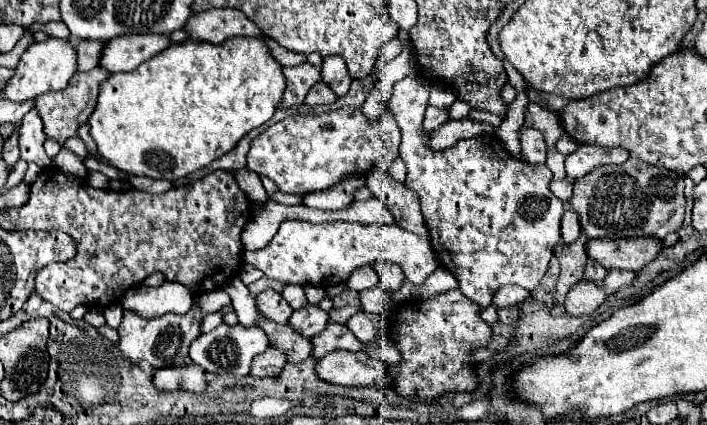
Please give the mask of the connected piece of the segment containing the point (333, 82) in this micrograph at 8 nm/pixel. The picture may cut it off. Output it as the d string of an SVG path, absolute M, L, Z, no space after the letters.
M326 56L322 62L322 82L326 82L338 96L344 96L352 78L346 72L346 64L340 56Z

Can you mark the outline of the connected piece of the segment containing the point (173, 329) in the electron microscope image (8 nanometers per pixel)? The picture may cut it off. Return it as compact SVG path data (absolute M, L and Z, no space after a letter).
M218 288L212 292L198 294L194 300L194 306L188 314L166 314L160 318L142 318L134 312L124 310L122 322L118 326L118 348L120 354L130 360L132 364L140 364L140 360L150 362L156 368L168 368L168 366L184 366L188 362L188 348L196 336L200 336L200 320L208 312L218 312L222 306L230 304L230 296Z

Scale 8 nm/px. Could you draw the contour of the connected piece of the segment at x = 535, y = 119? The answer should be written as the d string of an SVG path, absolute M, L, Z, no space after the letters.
M532 102L526 106L524 126L540 130L548 148L554 148L556 140L564 134L564 122L554 112L548 112L548 110L540 108L538 104L532 104Z

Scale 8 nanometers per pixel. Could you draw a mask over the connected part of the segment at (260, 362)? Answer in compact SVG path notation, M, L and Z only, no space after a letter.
M270 346L264 354L256 356L256 360L254 360L252 368L250 368L250 376L256 376L256 378L276 376L284 368L284 364L286 364L284 352L280 352L278 348L272 348Z

